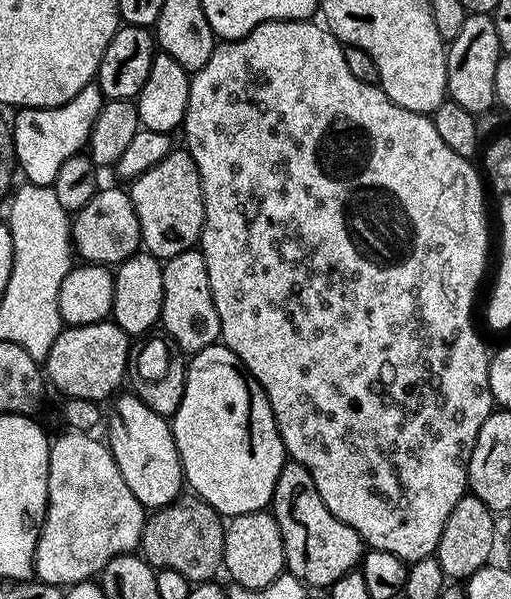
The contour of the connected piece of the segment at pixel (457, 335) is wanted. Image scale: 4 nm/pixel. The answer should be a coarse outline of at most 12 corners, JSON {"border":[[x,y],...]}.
{"border":[[312,19],[192,73],[221,340],[370,549],[495,410],[482,177]]}

